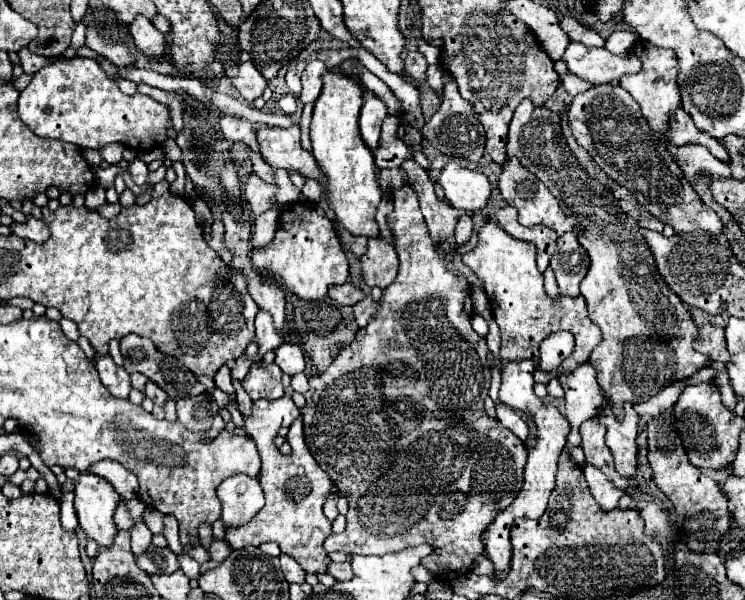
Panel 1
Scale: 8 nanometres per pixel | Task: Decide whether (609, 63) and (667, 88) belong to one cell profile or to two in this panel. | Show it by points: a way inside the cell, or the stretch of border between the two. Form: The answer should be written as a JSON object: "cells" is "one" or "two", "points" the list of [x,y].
{"cells":"two","points":[[619,83],[620,79],[624,75],[638,74],[641,71],[641,61],[639,60],[639,58],[635,56],[635,54],[633,54],[632,51]]}

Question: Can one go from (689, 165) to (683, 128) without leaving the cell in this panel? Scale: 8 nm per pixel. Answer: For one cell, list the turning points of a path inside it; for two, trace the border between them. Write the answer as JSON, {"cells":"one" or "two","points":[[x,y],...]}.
{"cells":"two","points":[[671,147],[684,146],[685,144],[700,144],[707,148],[717,160],[727,163]]}

